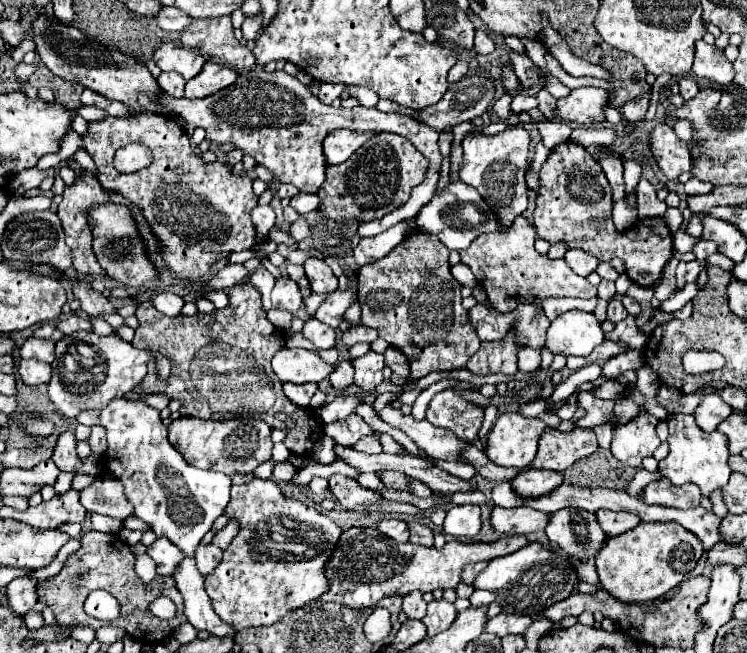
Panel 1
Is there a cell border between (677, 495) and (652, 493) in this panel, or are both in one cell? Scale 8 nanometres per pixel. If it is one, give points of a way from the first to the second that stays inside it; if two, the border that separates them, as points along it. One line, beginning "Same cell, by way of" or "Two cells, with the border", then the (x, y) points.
Same cell, by way of (665, 497)

